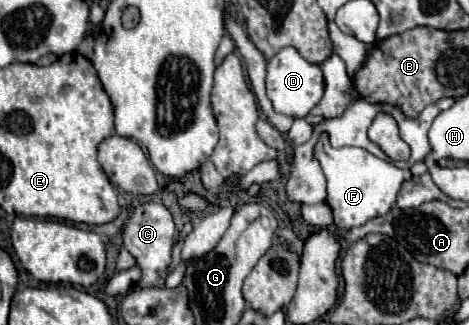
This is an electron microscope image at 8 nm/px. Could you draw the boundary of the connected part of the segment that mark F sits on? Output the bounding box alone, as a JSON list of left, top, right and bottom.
[316,137,410,229]

